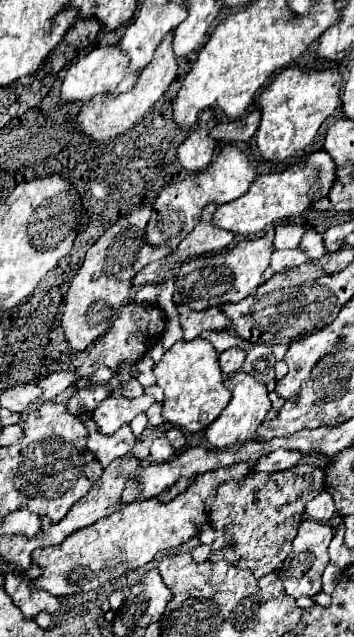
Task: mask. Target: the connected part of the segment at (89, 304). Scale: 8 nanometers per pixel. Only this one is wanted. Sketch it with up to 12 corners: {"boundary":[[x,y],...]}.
{"boundary":[[149,203],[87,251],[61,317],[71,351],[111,327],[133,275],[169,255],[143,239]]}

